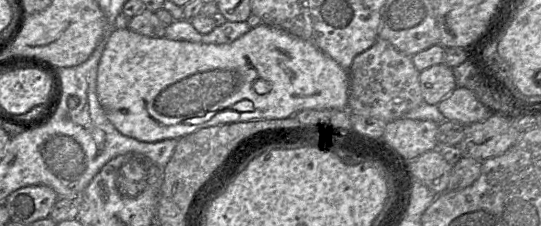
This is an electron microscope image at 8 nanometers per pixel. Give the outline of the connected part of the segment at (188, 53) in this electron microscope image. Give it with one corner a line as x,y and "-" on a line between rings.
261,23
228,44
205,44
166,37
150,38
129,28
109,29
109,37
98,64
96,91
100,105
108,120
123,135
142,142
157,142
179,139
202,128
251,120
273,120
288,118
306,109
347,109
348,69
342,68
316,45
275,26

